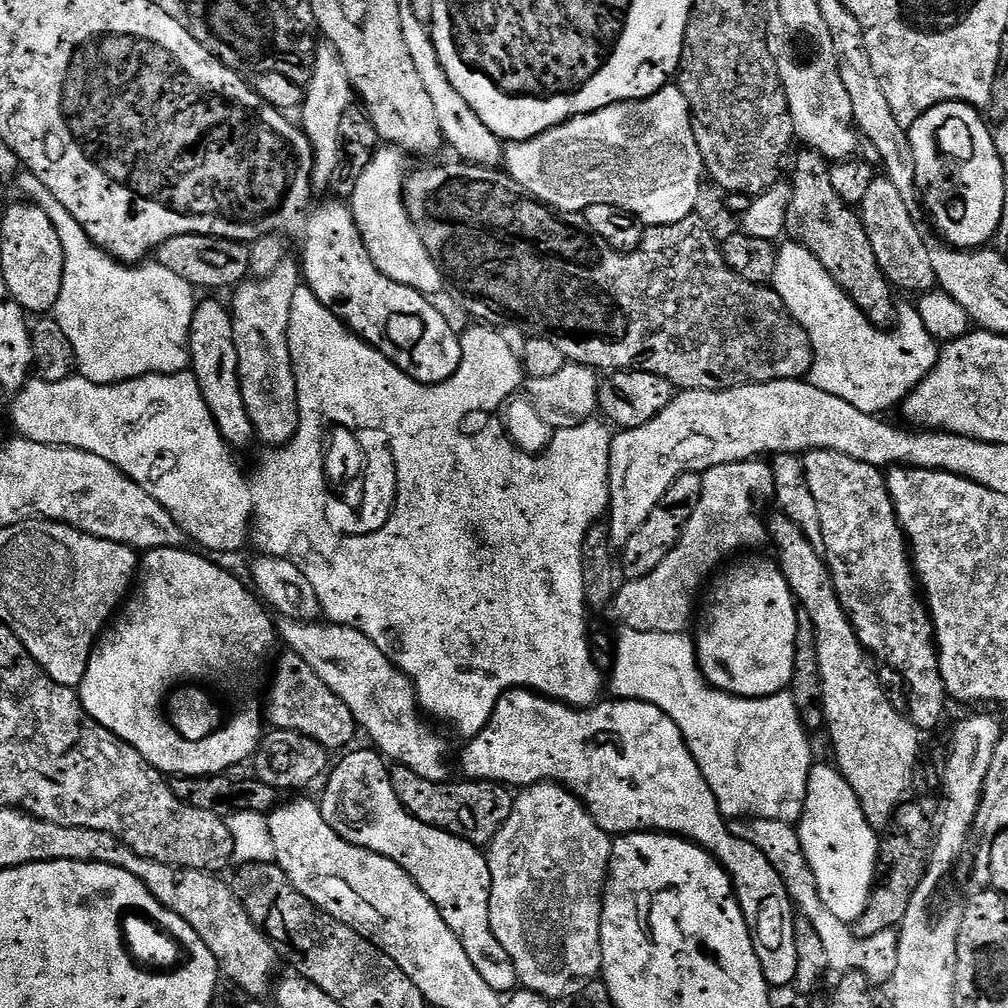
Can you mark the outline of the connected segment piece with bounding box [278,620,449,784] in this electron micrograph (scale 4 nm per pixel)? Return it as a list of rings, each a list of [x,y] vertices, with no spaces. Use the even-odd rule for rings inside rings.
[[[284,620],[279,625],[278,636],[287,651],[303,658],[310,670],[350,706],[357,725],[368,731],[371,743],[389,761],[414,770],[414,774],[430,782],[443,784],[449,779],[448,764],[444,761],[448,744],[438,733],[432,732],[429,721],[421,715],[411,678],[392,664],[366,634],[343,624]]]

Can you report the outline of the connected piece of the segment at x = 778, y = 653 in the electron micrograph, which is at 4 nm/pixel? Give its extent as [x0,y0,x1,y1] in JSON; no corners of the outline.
[694,560,798,698]

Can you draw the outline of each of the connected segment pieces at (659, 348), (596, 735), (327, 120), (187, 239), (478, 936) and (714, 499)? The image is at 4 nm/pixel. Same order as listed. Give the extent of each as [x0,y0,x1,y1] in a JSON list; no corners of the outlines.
[[404,162,812,390],[460,688,798,987],[300,40,356,193],[154,234,251,289],[318,748,518,994],[614,458,773,634]]

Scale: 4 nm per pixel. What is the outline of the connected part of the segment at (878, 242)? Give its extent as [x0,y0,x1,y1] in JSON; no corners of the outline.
[858,178,937,294]

